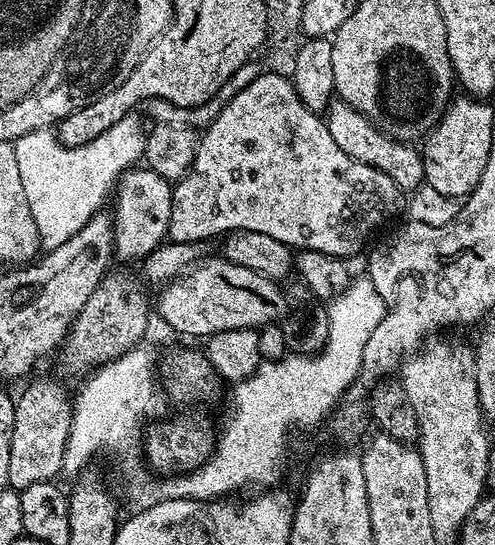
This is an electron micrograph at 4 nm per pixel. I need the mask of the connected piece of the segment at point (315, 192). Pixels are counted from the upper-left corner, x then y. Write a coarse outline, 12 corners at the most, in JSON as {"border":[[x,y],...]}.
{"border":[[288,78],[228,99],[167,237],[346,259],[394,215]]}

